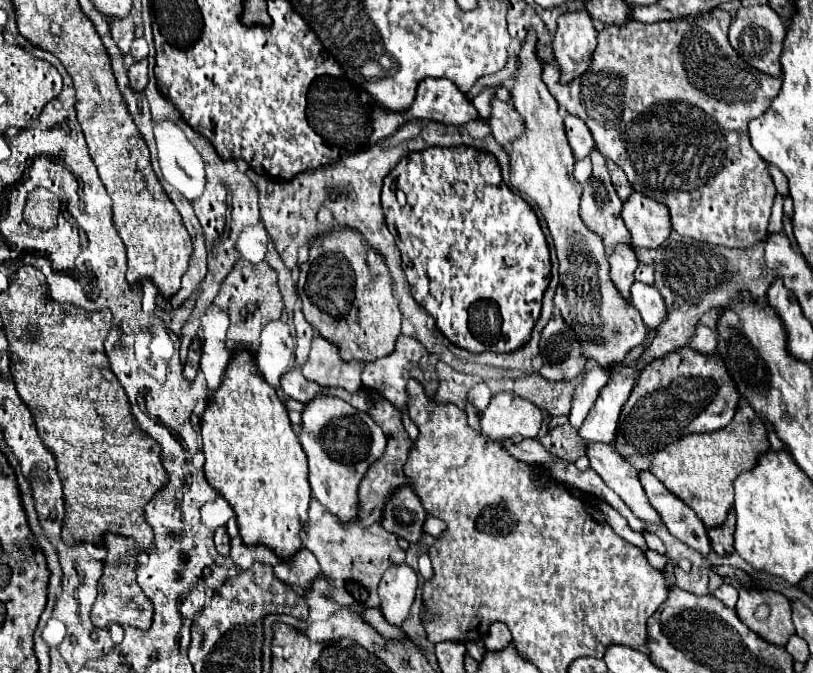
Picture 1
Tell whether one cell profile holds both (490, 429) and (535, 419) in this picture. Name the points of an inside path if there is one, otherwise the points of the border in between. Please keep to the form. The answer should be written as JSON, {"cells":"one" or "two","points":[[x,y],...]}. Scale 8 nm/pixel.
{"cells":"one","points":[[504,422]]}

